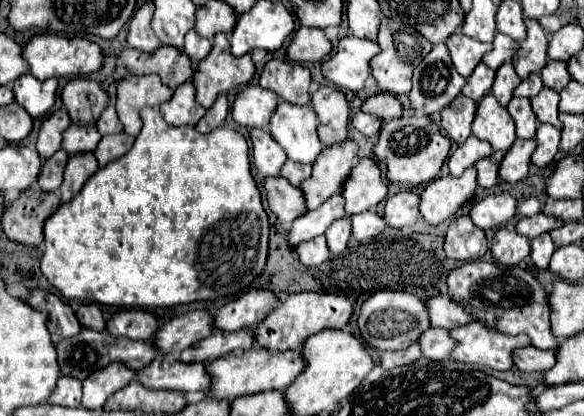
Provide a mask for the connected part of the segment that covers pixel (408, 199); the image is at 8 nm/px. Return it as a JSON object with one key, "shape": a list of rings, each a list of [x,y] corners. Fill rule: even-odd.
{"shape":[[[399,191],[385,201],[383,219],[389,227],[401,229],[413,225],[419,219],[419,193],[417,191]]]}

